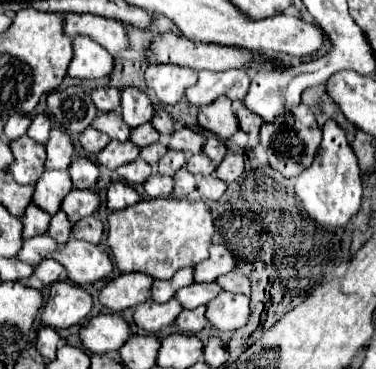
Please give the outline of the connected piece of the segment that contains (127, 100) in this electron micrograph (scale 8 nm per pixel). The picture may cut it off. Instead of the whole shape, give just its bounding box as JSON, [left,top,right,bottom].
[122,87,156,127]

